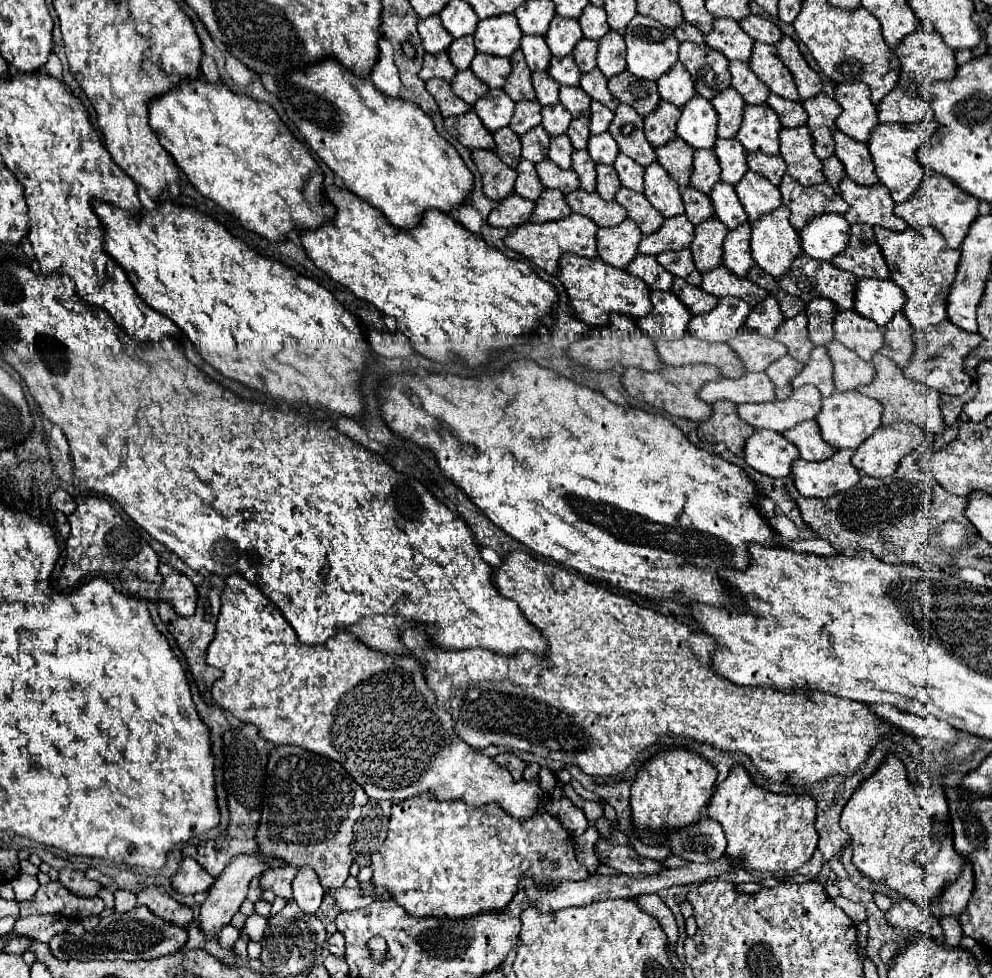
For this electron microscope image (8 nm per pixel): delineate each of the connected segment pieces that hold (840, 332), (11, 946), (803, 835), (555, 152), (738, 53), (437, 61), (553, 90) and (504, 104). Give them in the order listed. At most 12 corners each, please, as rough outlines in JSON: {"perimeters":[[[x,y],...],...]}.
{"perimeters":[[[856,310],[834,316],[834,338],[868,362],[882,330]],[[14,938],[4,952],[24,954],[30,948],[30,938]],[[742,764],[708,816],[750,870],[798,870],[818,832],[812,796],[772,794]],[[566,134],[552,138],[548,156],[560,168],[570,168]],[[714,18],[704,40],[728,60],[750,60],[754,46],[732,18]],[[448,52],[424,54],[422,80],[452,80],[456,68]],[[532,72],[542,106],[558,102],[560,84],[548,72]],[[500,88],[474,106],[488,132],[510,124],[514,102]]]}

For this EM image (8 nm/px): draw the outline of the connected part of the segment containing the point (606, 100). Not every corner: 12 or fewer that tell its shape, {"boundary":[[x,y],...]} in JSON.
{"boundary":[[594,68],[582,74],[580,88],[608,106],[612,112],[620,104],[606,86],[604,74]]}

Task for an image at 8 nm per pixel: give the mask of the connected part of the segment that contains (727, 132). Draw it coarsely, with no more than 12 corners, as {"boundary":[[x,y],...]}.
{"boundary":[[730,86],[710,104],[718,138],[732,138],[742,122],[742,96]]}

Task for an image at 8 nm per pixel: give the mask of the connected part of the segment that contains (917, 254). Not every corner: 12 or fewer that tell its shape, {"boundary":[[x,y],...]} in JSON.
{"boundary":[[874,226],[914,330],[946,320],[960,250]]}

